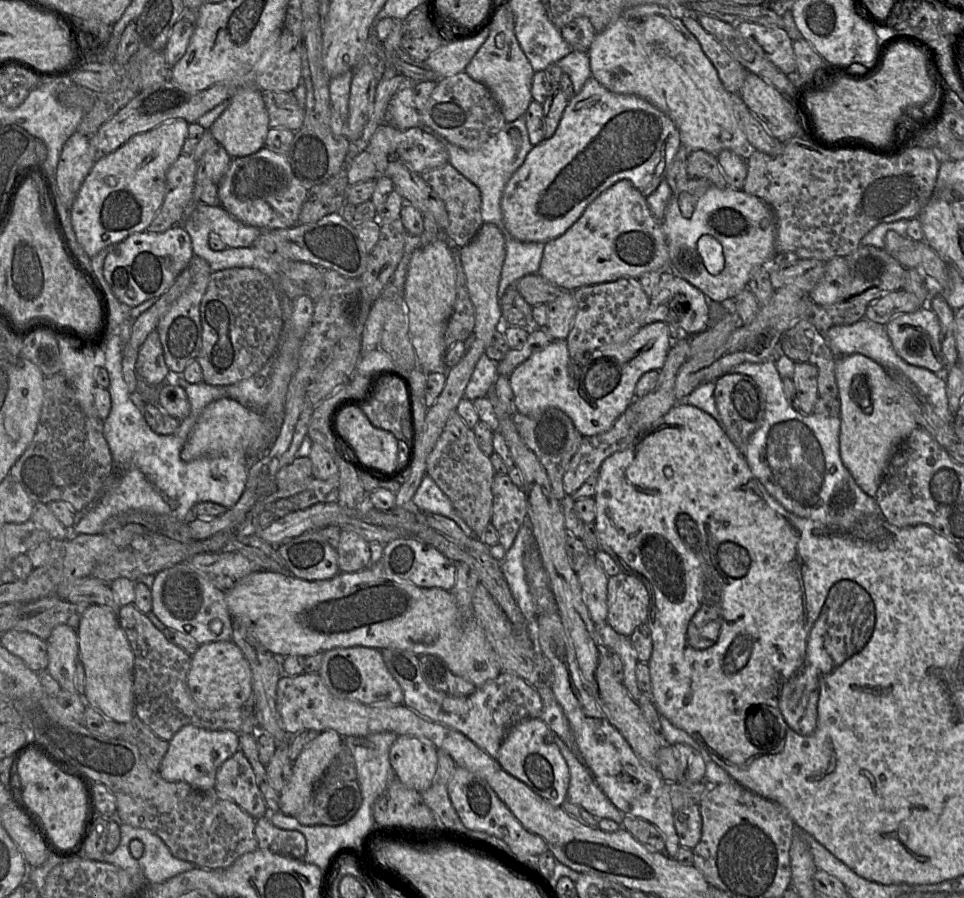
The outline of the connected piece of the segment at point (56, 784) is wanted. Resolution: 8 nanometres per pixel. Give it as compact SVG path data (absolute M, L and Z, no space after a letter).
M33 750L22 756L16 768L24 802L41 817L55 844L66 851L80 848L90 819L87 796L80 781Z

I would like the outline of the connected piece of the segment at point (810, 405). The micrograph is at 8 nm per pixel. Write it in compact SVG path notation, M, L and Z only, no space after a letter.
M795 362L792 382L796 397L791 403L802 414L813 414L814 406L819 399L818 369L806 362Z

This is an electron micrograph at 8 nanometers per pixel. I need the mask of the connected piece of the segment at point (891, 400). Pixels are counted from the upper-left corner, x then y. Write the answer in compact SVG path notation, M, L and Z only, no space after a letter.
M850 354L836 356L834 370L839 390L838 400L840 402L840 457L859 487L866 494L874 497L891 456L918 426L908 406L908 397L903 395L899 386L881 364L861 354Z

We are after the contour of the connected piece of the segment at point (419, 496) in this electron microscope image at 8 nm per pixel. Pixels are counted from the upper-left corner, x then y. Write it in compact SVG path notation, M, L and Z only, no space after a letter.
M425 475L422 479L411 502L414 507L419 508L420 510L453 520L462 528L466 535L475 535L477 539L479 539L479 534L468 527L467 523L454 508L451 500L429 476Z

